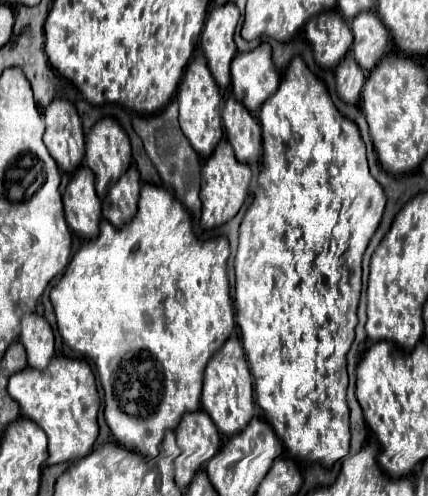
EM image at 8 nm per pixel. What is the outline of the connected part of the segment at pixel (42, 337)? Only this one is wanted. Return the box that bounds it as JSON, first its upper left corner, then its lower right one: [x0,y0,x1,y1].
[20,314,54,370]

